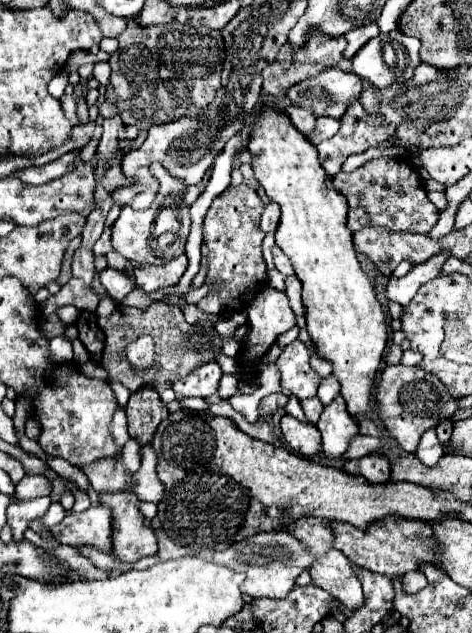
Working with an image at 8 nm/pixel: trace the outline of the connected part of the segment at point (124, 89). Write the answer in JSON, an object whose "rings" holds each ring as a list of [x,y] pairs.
{"rings":[[[135,18],[127,20],[127,28],[117,36],[119,50],[111,54],[109,64],[113,68],[111,86],[119,96],[119,114],[125,124],[149,130],[155,124],[169,124],[183,116],[201,116],[213,102],[215,92],[221,88],[221,68],[225,60],[225,46],[219,30],[193,28],[179,22],[163,26],[141,26]]]}

